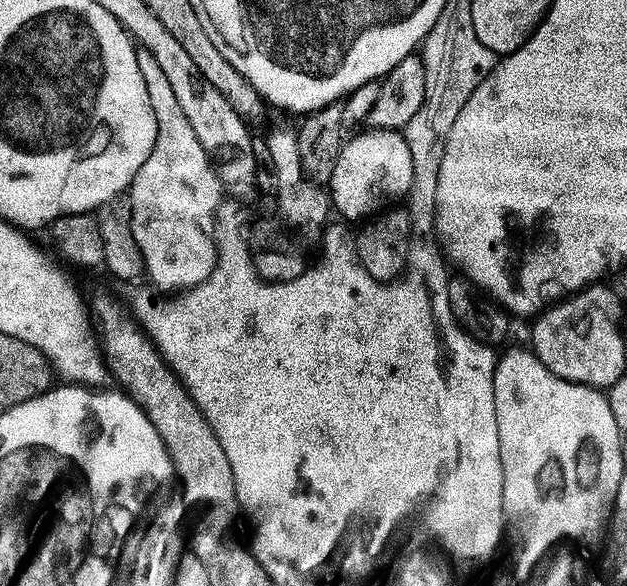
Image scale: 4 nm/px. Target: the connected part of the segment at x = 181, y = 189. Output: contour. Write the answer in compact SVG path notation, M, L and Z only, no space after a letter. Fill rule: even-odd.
M145 49L139 50L139 63L145 88L149 88L149 104L153 104L153 116L157 116L157 144L131 184L131 230L135 234L135 246L143 256L146 277L151 277L152 284L163 290L175 290L171 292L186 292L207 280L219 263L217 227L225 191L219 181L219 173L211 165L211 157L207 155L205 148L201 148L201 140L197 140L197 132L193 132L193 124L189 124L185 117L185 111L181 109L181 103L177 101L161 64L157 64L155 57Z

